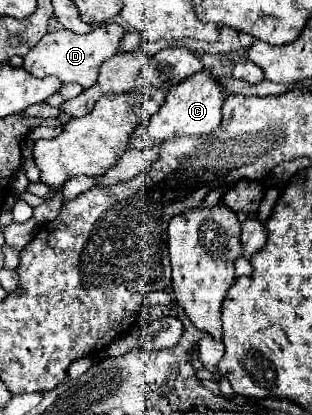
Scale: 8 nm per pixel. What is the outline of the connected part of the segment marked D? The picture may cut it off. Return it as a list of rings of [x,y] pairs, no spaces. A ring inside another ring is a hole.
[[[118,23],[100,25],[92,33],[86,33],[86,35],[78,35],[68,29],[50,31],[40,39],[36,47],[28,51],[28,55],[24,57],[24,69],[40,79],[54,75],[62,83],[80,83],[84,89],[88,89],[96,83],[100,65],[106,59],[110,59],[114,53],[118,53],[122,35],[124,35],[124,29]]]

